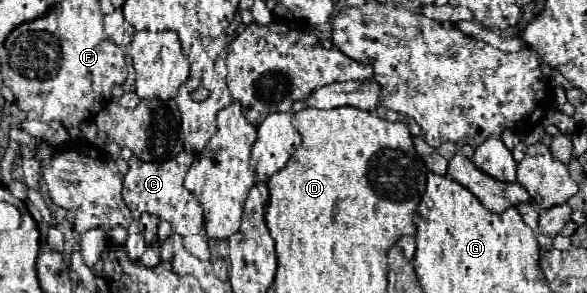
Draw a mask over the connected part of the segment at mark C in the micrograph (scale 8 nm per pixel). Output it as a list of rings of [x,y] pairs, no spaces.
[[[179,153],[177,157],[165,161],[165,163],[145,163],[137,157],[131,157],[129,161],[129,173],[123,177],[123,199],[131,211],[145,211],[151,215],[157,215],[159,219],[169,221],[175,235],[189,235],[189,233],[201,233],[201,205],[189,189],[185,189],[183,181],[185,175],[193,163],[193,153]]]

